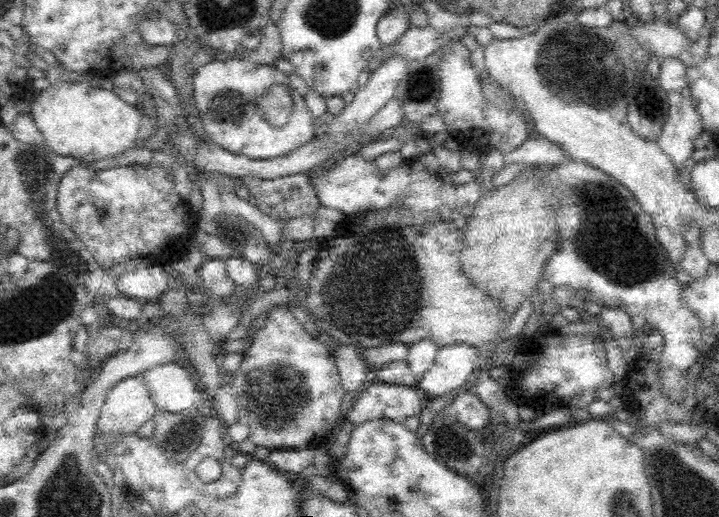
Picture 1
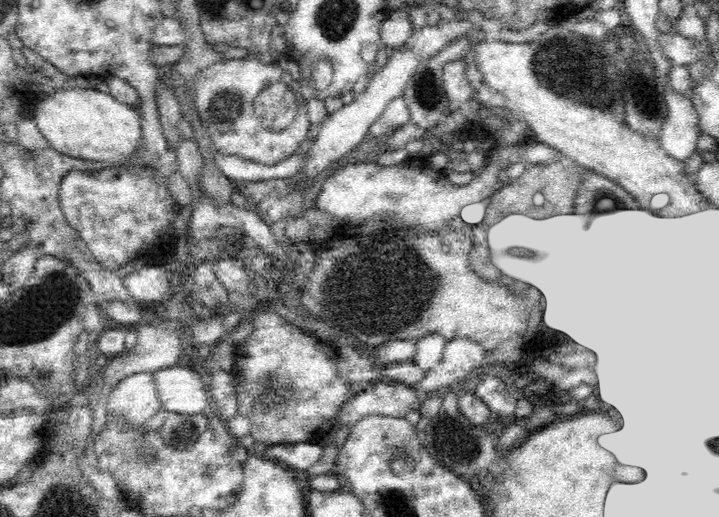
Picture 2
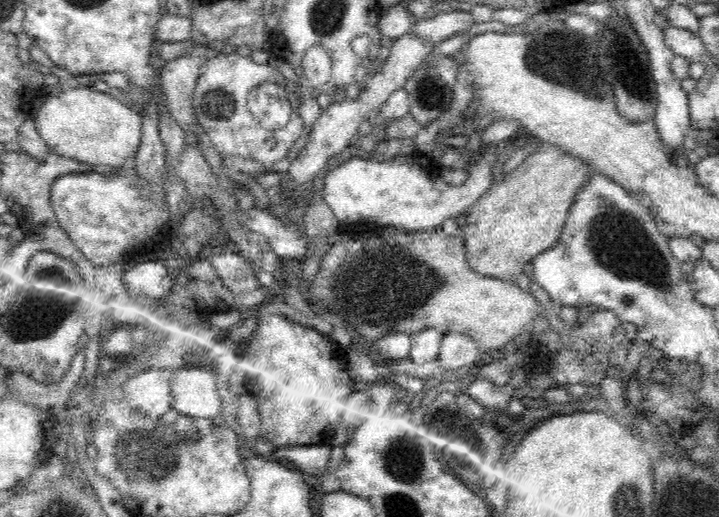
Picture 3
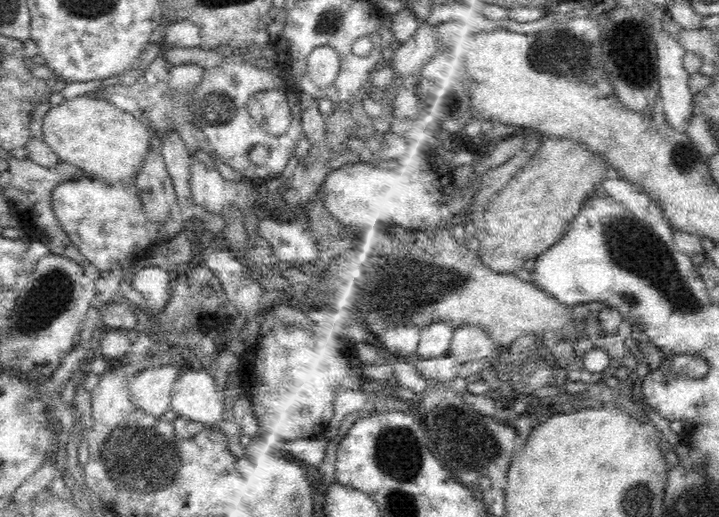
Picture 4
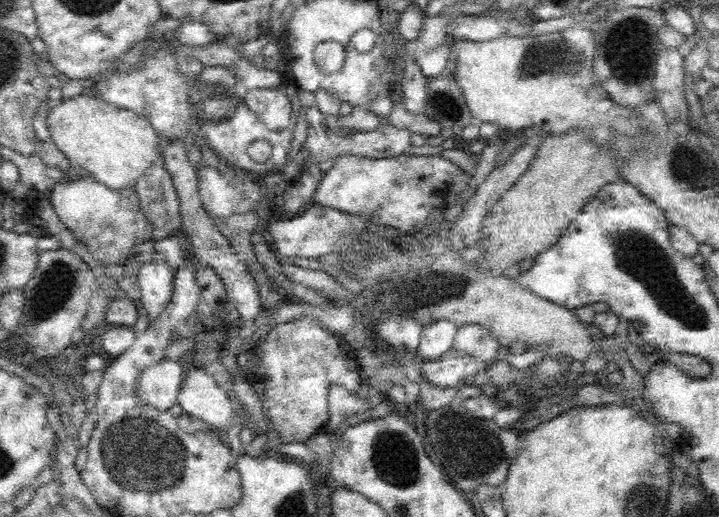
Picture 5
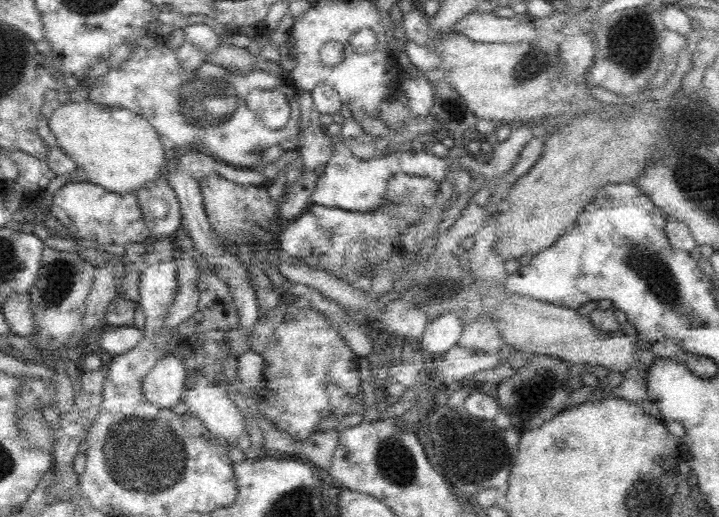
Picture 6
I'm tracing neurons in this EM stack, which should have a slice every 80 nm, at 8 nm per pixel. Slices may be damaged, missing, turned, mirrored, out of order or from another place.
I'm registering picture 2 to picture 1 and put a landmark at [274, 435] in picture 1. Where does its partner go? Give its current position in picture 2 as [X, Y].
[272, 433]

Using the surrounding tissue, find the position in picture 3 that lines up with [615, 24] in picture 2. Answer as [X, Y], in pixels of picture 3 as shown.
[609, 15]

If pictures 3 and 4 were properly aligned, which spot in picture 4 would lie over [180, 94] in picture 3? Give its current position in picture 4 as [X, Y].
[183, 100]

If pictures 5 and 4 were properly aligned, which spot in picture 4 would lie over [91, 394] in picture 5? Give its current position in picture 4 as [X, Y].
[89, 398]

